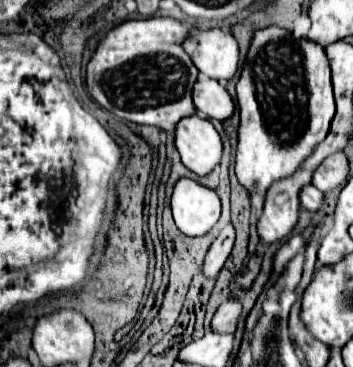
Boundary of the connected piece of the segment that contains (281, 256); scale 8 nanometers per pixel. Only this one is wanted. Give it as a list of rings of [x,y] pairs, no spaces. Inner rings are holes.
[[[300,234],[290,236],[290,240],[288,240],[286,244],[282,244],[282,246],[276,250],[272,270],[282,270],[288,260],[292,260],[300,250],[304,250],[306,242],[308,242],[308,238],[304,238],[304,236],[300,236]]]

